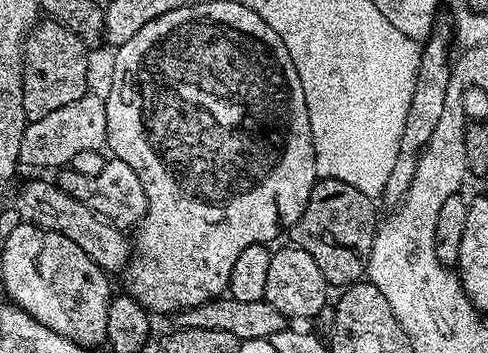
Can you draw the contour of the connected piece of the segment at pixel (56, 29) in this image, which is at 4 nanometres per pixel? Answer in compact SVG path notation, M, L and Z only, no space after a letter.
M44 19L29 32L24 41L24 86L22 107L28 121L42 119L66 103L74 103L89 92L88 53L85 42L74 31L62 27L57 21Z

